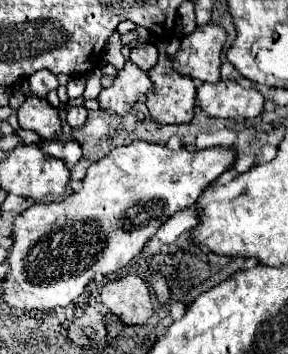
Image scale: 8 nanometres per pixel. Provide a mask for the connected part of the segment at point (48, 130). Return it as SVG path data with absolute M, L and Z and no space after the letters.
M28 94L24 104L18 108L18 122L24 130L34 130L40 138L58 138L62 134L60 112L48 104L48 100Z

